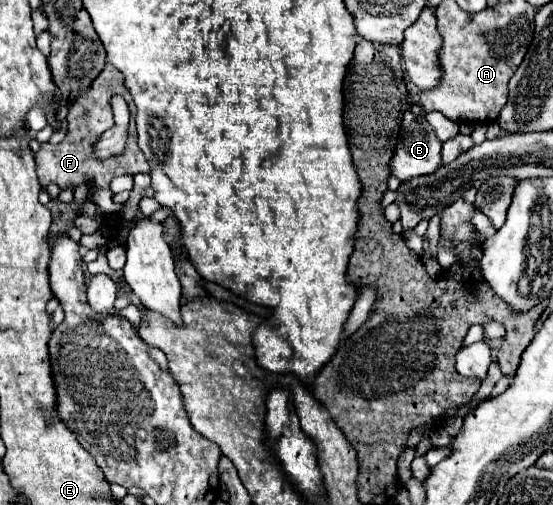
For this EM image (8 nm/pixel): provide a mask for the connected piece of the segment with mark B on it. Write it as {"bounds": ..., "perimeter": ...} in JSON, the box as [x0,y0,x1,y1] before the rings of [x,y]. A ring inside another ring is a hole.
{"bounds":[391,108,441,180],"perimeter":[[[408,108],[403,114],[399,144],[391,160],[391,174],[399,180],[409,180],[433,174],[441,166],[441,140],[423,116],[415,116]]]}

